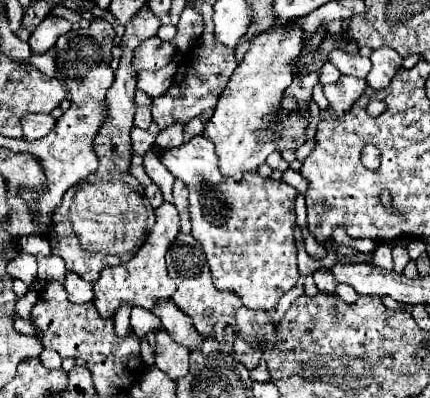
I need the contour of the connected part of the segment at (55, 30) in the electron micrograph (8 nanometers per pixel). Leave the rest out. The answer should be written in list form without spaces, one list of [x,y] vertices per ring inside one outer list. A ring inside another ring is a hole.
[[[47,17],[29,37],[29,47],[33,53],[43,55],[47,49],[51,49],[63,33],[71,31],[71,23],[61,17]]]

